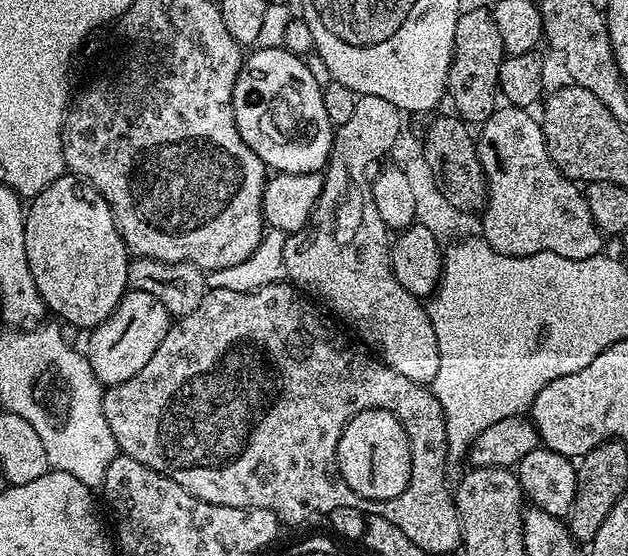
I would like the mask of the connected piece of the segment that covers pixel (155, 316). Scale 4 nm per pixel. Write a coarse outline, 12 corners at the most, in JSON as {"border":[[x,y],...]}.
{"border":[[126,290],[88,335],[102,387],[131,380],[167,336],[151,292]]}

